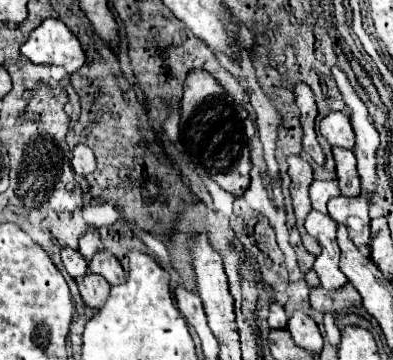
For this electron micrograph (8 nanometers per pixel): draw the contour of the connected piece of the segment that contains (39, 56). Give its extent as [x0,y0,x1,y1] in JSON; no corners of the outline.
[21,18,85,74]

